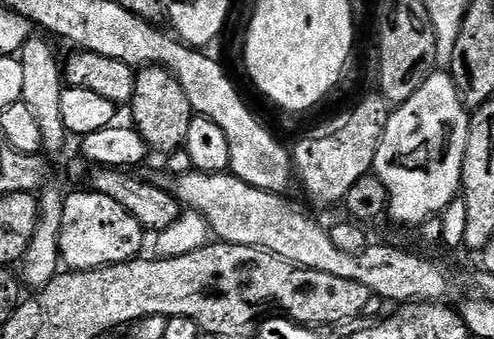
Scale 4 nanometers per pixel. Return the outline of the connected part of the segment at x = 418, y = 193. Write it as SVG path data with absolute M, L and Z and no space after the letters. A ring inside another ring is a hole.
M448 72L429 74L422 88L418 88L418 92L410 96L410 100L406 100L389 113L384 135L378 144L374 173L386 191L386 206L390 214L392 210L394 221L405 222L411 228L416 228L432 215L443 212L461 193L460 177L462 160L466 156L469 117L470 111L458 96L458 88Z

